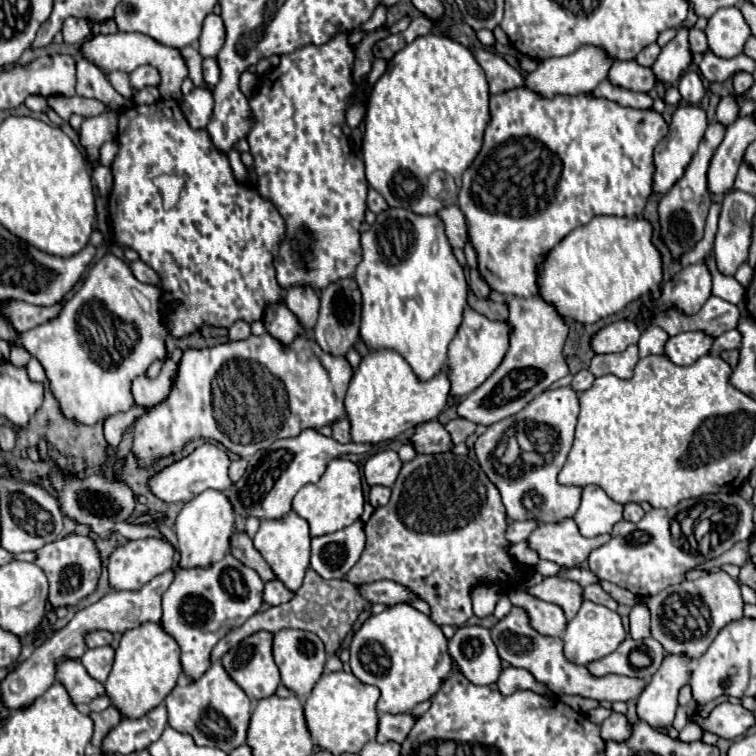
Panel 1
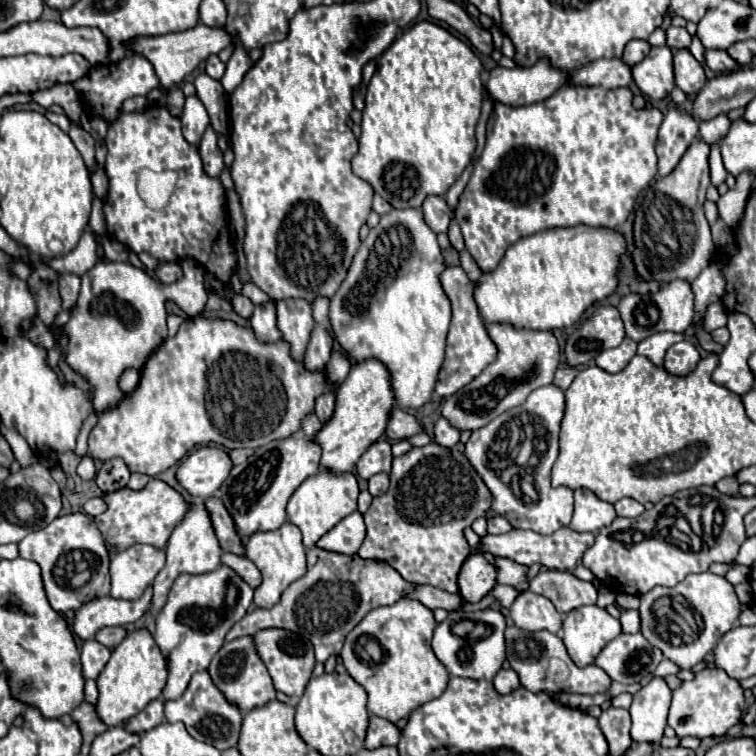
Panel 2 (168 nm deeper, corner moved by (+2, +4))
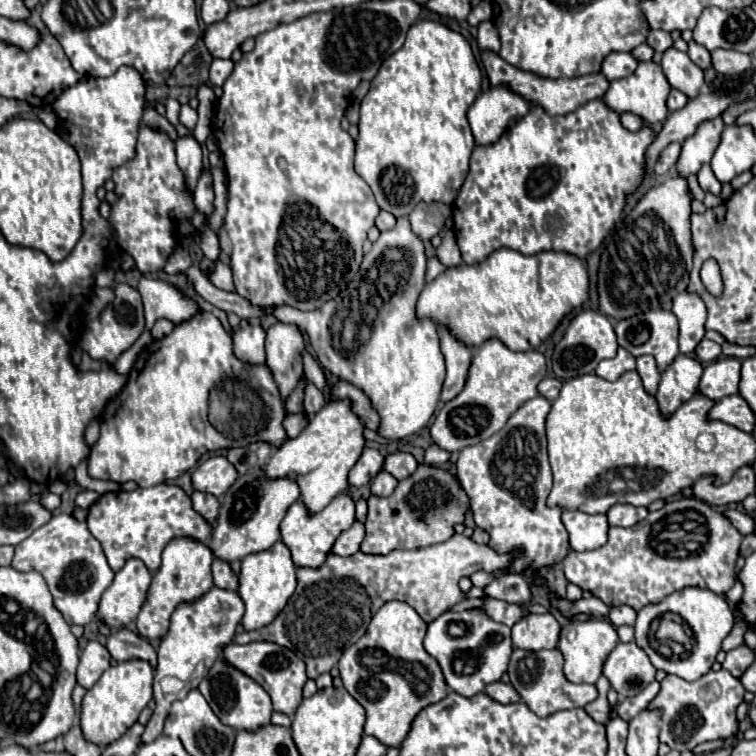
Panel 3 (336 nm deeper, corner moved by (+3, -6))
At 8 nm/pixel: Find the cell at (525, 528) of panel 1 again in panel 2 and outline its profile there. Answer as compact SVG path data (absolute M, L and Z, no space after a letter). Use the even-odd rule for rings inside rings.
M491 516L487 518L487 532L489 534L505 534L511 530L511 524L503 516Z

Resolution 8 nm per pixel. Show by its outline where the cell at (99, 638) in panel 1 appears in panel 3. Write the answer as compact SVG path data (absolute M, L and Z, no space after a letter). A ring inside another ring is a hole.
M120 628L114 630L108 638L106 638L106 648L110 652L110 656L116 662L124 662L124 660L146 660L152 666L156 666L156 650L148 644L146 638L130 632L128 628Z

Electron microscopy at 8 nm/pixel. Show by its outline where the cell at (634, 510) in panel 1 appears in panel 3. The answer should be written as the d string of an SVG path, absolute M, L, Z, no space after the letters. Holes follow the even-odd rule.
M616 504L608 510L608 522L610 526L634 526L638 524L640 520L644 520L648 516L648 510L646 508L636 508L636 506L630 506L630 504Z

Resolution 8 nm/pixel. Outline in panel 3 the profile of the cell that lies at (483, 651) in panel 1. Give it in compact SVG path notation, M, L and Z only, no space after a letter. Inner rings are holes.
M478 608L466 610L466 612L444 612L432 624L428 624L424 648L440 664L446 684L462 696L474 696L474 694L482 692L488 684L500 680L500 676L508 668L508 660L514 650L512 638L510 638L510 628L502 626L500 622L490 620ZM454 622L464 626L466 636L456 638L456 636L448 634L448 626Z

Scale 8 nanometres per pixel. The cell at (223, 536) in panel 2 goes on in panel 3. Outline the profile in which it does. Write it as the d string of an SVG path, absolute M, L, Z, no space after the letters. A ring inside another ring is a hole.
M194 492L192 494L192 504L194 504L194 510L198 514L202 514L202 518L206 518L206 522L216 526L216 520L218 520L218 498L214 498L212 494Z

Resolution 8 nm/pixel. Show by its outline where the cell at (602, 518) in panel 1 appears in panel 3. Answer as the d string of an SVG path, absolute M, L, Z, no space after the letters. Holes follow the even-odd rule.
M564 510L562 522L570 534L570 546L576 552L594 550L606 544L608 538L608 518L604 514L584 514L580 510Z

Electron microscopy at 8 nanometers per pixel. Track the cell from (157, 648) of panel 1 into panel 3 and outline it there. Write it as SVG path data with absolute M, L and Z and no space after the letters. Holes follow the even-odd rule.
M130 660L110 666L84 696L80 718L84 738L100 746L118 740L138 720L138 714L152 700L152 678L154 678L152 666L142 660Z

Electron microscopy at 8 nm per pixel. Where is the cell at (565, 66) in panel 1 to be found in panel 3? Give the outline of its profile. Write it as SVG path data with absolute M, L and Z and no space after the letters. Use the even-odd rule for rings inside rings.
M506 84L492 86L482 92L468 110L468 122L476 144L490 144L500 138L508 126L518 122L532 102L508 88Z

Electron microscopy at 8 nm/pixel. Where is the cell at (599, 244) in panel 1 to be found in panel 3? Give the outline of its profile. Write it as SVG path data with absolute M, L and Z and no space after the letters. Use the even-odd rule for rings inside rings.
M500 248L482 264L448 268L426 284L416 306L418 318L430 316L446 324L468 346L480 346L490 338L502 340L510 350L534 350L544 342L566 314L588 300L586 262L568 252L544 250L532 256Z

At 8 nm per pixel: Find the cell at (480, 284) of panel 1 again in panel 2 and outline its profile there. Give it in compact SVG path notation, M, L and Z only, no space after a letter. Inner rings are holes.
M445 262L445 270L439 276L439 282L451 302L451 326L447 334L447 352L445 352L445 362L439 372L439 380L435 386L435 392L443 398L455 394L459 388L467 386L471 380L475 380L487 364L491 364L497 356L497 348L493 340L487 336L485 324L479 320L477 314L477 304L473 300L473 290L469 284L467 274L459 264L451 266Z

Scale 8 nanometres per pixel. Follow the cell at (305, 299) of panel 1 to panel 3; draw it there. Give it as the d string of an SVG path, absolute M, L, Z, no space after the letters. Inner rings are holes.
M276 322L266 330L266 364L274 374L282 398L286 398L294 390L298 380L304 376L304 348L306 346L302 330L298 330L298 326L294 324Z

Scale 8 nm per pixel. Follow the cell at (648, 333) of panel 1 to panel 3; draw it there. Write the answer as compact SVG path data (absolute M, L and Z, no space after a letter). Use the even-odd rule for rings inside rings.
M642 356L642 358L636 358L636 364L638 364L636 370L638 370L638 374L644 382L646 392L654 394L656 388L658 388L658 382L660 382L660 370L658 370L654 358L652 356Z

